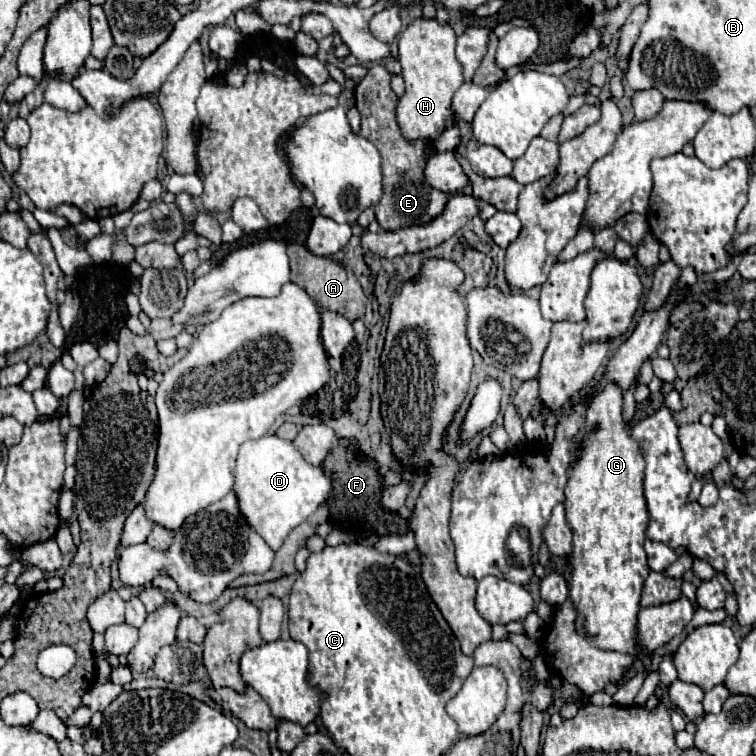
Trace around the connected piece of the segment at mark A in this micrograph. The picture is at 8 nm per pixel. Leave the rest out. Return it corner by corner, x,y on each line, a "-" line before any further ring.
290,243
288,247
288,257
290,257
290,271
292,271
292,283
300,285
306,289
306,293
322,307
330,311
342,313
346,319
354,321
358,317
364,317
364,305
366,305
366,295
360,287
360,281
352,271
346,271
340,263
328,259
328,257
318,257
310,253
304,245

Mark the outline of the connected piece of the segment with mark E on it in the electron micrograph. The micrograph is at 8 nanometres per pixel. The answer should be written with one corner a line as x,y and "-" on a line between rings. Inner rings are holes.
374,65
368,69
366,77
354,89
356,107
362,115
360,137
374,143
382,157
382,175
384,175
384,195
374,205
374,213
382,229
394,231
408,225
424,225
442,213
448,195
444,191
432,189
424,179
424,149
428,147
428,139
408,141
396,121
396,103
398,97
390,89
390,73
384,65
-
386,85
386,89
384,89

